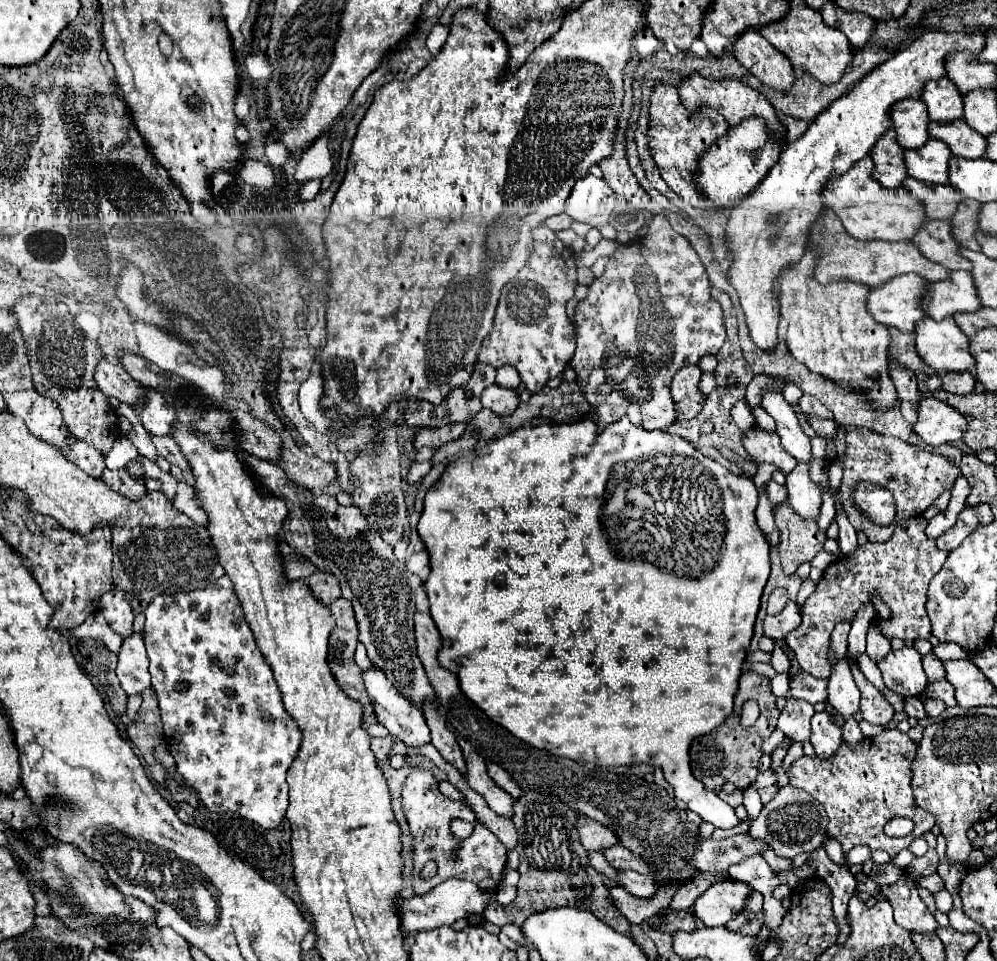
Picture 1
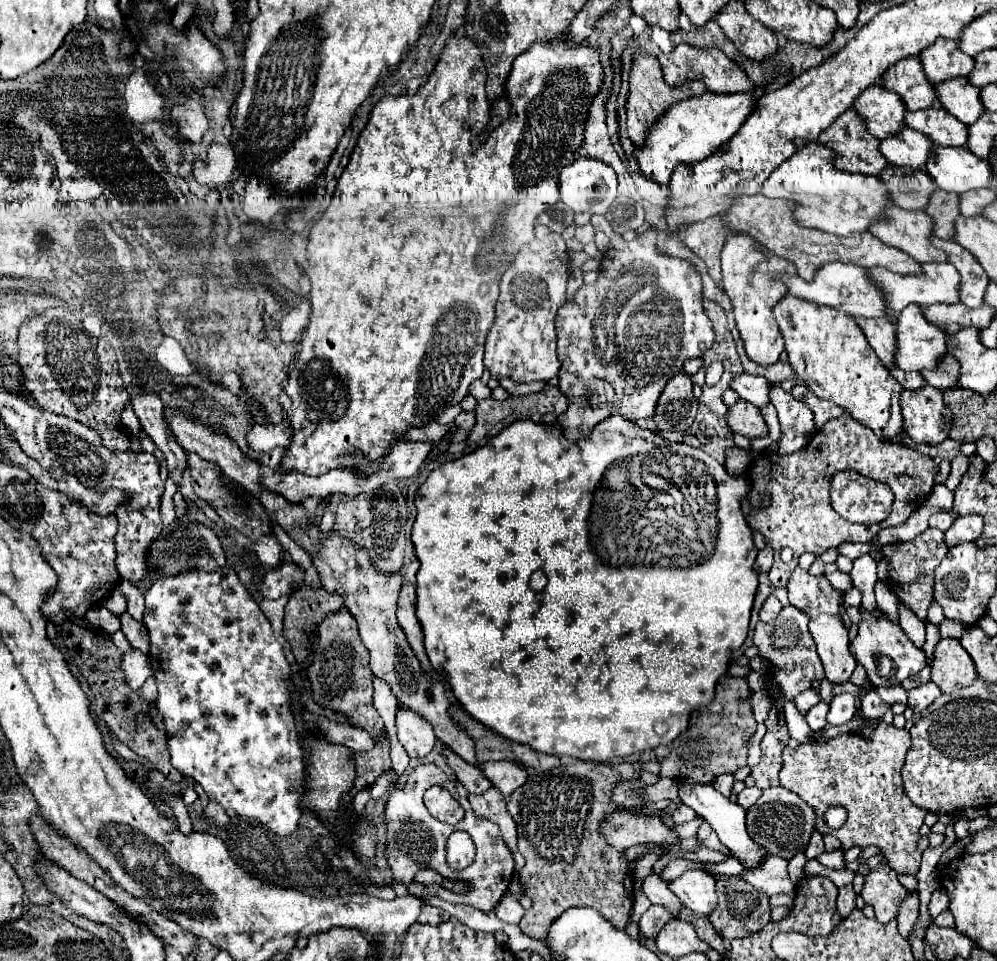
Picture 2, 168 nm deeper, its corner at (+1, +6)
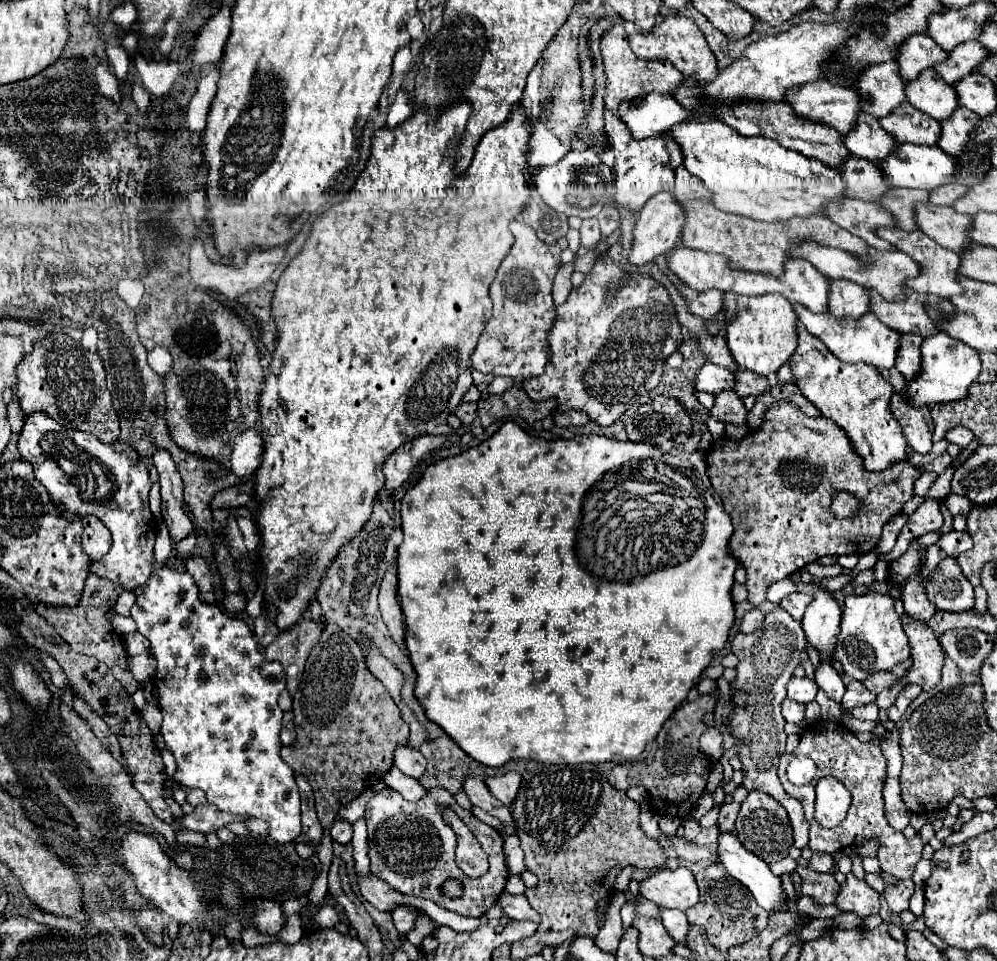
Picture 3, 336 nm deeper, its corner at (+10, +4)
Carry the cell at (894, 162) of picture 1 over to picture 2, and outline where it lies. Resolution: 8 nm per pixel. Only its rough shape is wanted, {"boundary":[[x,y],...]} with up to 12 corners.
{"boundary":[[852,108],[818,136],[838,170],[878,176],[880,140]]}

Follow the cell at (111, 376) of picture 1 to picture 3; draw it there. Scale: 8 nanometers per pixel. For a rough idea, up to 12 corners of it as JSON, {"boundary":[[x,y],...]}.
{"boundary":[[157,450],[163,520],[173,544],[193,532],[183,482],[167,450]]}

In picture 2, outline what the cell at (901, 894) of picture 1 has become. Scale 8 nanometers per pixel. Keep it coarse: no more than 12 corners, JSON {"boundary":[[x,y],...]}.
{"boundary":[[888,864],[870,870],[860,894],[878,920],[896,920],[910,890]]}

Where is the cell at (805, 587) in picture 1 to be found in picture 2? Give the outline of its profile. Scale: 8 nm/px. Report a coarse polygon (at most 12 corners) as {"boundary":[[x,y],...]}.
{"boundary":[[840,616],[810,620],[826,680],[850,682],[856,660]]}

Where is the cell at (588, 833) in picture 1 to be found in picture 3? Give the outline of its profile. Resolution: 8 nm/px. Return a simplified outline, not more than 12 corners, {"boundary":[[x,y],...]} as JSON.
{"boundary":[[671,838],[675,852],[687,862],[711,860],[711,850],[685,838]]}

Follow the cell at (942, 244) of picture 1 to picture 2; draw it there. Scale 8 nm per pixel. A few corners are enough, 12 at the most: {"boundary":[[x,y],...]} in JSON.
{"boundary":[[890,206],[870,232],[920,264],[948,262],[926,212]]}

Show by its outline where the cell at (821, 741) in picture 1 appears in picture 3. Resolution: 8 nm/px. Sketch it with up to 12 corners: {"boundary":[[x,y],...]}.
{"boundary":[[783,700],[783,718],[787,722],[799,724],[803,730],[805,706]]}

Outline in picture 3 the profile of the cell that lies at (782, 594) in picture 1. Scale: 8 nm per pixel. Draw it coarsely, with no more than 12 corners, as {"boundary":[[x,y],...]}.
{"boundary":[[751,610],[743,616],[739,630],[751,634],[761,626],[761,610]]}

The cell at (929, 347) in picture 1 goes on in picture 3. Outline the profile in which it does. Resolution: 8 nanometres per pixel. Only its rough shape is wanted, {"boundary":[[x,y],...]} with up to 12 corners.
{"boundary":[[793,310],[839,360],[891,368],[895,332],[873,312],[857,320]]}

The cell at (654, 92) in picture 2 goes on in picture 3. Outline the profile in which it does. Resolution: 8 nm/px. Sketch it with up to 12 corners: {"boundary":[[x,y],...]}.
{"boundary":[[621,24],[601,38],[605,106],[673,94],[683,74],[633,54]]}

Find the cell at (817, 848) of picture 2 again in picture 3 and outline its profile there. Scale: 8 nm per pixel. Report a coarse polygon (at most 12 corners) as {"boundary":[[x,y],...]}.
{"boundary":[[781,606],[739,632],[727,720],[741,786],[787,810],[807,846],[803,806],[777,778],[781,702],[807,640]]}

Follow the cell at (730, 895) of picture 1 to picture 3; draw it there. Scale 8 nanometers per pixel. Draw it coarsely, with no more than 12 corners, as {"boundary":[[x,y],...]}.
{"boundary":[[687,868],[639,882],[639,894],[663,908],[687,910],[699,890]]}

